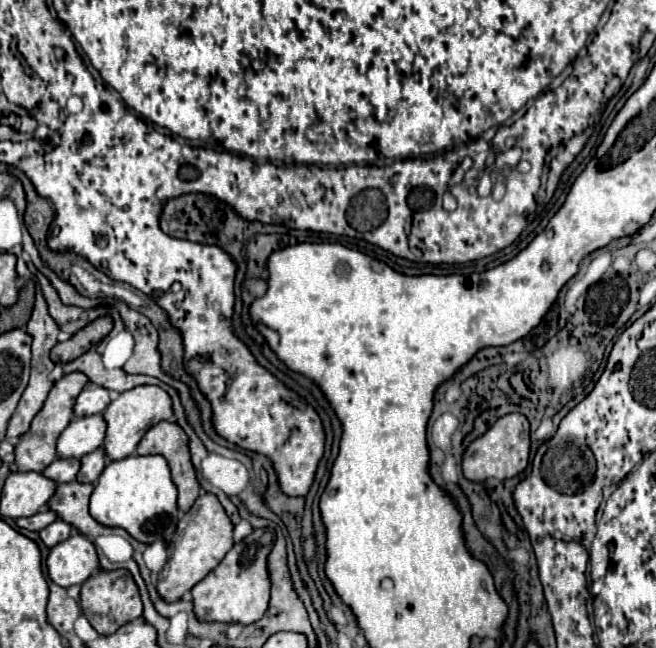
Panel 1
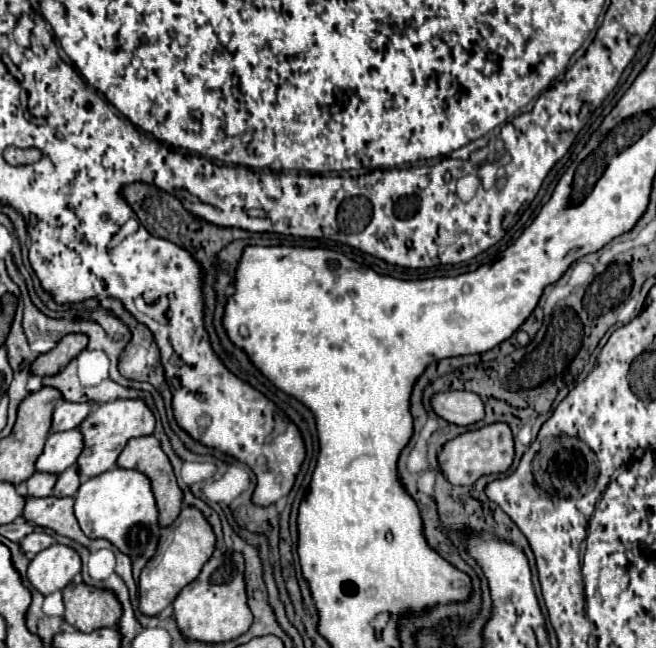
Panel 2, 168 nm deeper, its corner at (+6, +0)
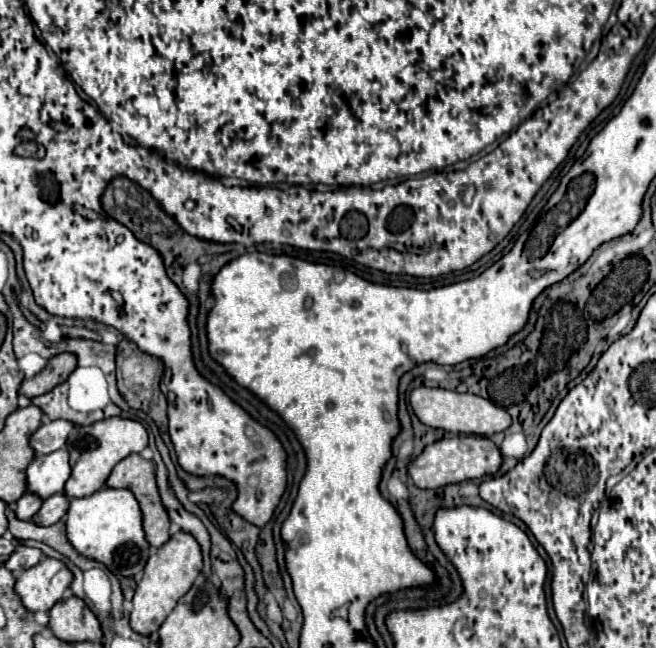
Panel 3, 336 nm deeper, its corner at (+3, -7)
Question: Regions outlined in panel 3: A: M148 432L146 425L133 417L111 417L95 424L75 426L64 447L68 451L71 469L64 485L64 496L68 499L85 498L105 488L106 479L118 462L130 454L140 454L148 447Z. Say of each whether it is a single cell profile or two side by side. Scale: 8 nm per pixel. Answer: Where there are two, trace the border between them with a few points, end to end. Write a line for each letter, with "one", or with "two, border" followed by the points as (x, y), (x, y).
A: one

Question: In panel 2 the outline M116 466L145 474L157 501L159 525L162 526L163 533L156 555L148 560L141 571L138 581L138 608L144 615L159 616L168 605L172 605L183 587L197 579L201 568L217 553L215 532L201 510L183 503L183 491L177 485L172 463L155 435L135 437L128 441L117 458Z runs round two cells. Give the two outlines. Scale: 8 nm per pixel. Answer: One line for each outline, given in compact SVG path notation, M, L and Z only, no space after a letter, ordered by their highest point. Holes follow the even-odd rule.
M155 435L135 437L128 441L127 446L123 448L121 455L117 458L116 466L123 467L123 469L134 469L145 474L146 478L150 480L150 487L153 488L154 499L157 501L159 525L165 529L166 526L175 522L177 516L181 514L182 506L184 506L183 491L177 485L178 480L175 477L169 456L163 452L161 441Z
M184 504L175 522L163 529L156 555L148 560L138 581L138 608L144 615L159 616L188 583L197 579L201 568L217 553L213 527L197 507Z

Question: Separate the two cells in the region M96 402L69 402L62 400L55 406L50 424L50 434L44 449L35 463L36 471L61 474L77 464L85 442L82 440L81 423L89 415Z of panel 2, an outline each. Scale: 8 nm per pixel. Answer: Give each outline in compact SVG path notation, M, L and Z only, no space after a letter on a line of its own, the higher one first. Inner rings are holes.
M62 400L55 406L53 419L50 424L50 433L58 431L69 431L69 429L80 428L81 423L89 415L96 402L69 402Z
M69 429L50 433L44 449L35 463L36 471L46 474L61 474L65 469L77 464L85 442L81 430Z

